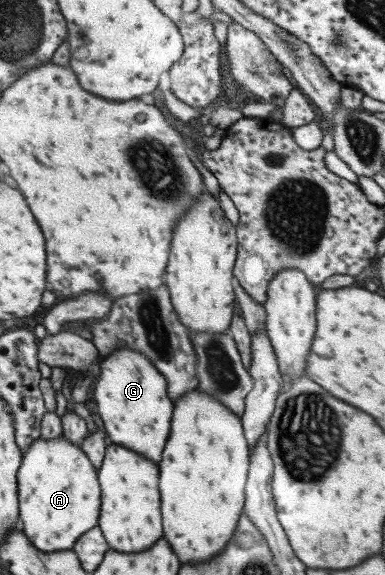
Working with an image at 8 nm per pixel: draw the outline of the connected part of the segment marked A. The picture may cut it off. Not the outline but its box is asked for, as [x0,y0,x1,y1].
[17,435,100,552]

